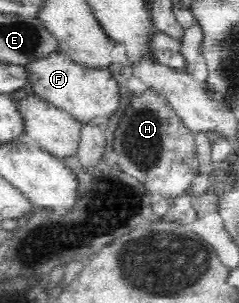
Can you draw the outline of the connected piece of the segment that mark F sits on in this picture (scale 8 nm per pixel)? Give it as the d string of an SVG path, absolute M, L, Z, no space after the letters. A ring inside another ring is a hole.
M59 50L43 60L25 64L25 69L31 75L32 94L69 113L82 127L106 128L115 118L115 112L121 108L119 84L107 68L93 70L84 64L77 64L77 61Z

